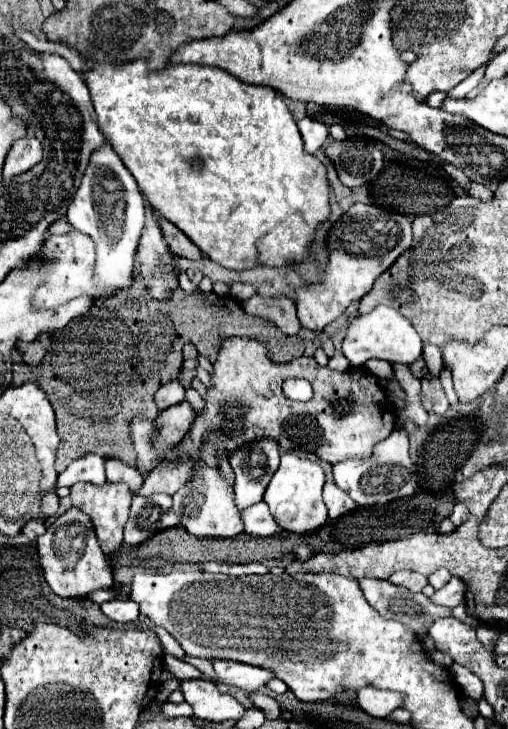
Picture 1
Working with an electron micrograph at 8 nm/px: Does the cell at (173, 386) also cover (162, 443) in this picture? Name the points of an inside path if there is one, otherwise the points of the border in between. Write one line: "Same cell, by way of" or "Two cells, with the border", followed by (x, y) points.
Two cells, with the border (159, 411), (164, 411), (164, 409), (168, 409), (168, 407), (173, 407), (178, 403), (182, 403), (182, 401), (184, 401), (185, 398)

